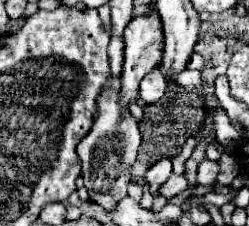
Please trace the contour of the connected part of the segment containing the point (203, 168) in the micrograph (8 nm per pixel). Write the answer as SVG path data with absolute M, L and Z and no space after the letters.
M203 160L198 169L197 184L208 186L216 183L219 173L219 164L217 161Z

